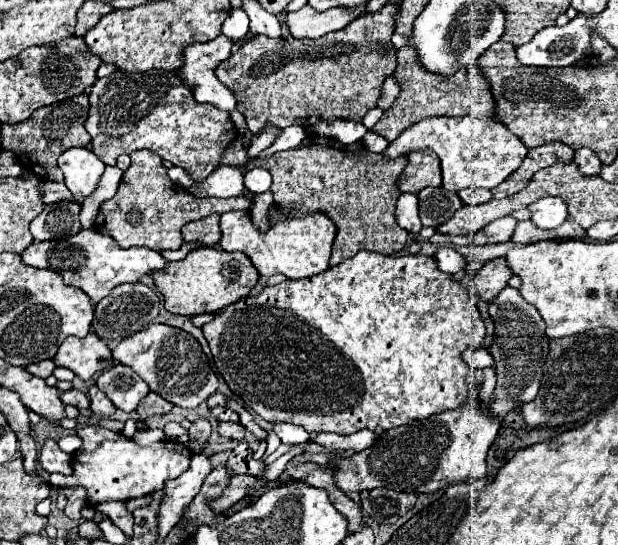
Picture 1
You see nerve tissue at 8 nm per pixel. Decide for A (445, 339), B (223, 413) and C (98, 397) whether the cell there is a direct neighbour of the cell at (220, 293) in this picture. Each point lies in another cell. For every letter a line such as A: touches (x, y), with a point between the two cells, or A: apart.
A: touches (232, 302)
B: apart
C: apart

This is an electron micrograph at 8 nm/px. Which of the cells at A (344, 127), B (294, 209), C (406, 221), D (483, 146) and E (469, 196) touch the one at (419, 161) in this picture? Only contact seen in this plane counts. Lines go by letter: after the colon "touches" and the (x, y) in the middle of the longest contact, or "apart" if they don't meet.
A: apart
B: touches (401, 174)
C: touches (409, 192)
D: touches (436, 155)
E: apart

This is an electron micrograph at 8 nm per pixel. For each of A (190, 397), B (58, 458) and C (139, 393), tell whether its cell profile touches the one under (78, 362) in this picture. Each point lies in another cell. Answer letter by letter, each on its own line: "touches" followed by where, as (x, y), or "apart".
A: touches (113, 357)
B: apart
C: touches (104, 370)

